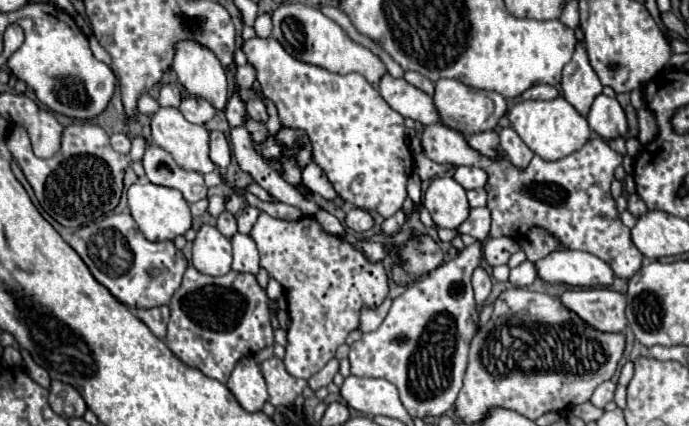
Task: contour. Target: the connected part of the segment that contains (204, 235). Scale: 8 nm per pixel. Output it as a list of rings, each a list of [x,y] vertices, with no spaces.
[[[202,225],[192,247],[192,265],[206,275],[226,275],[232,265],[230,241],[212,225]]]

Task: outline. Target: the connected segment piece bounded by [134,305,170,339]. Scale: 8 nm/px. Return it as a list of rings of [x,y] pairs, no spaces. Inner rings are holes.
[[[162,305],[158,309],[136,309],[134,315],[142,319],[156,337],[160,339],[166,337],[166,321],[170,319],[170,310],[167,305]]]

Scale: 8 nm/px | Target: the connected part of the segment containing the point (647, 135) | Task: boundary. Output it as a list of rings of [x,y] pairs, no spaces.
[[[642,107],[642,109],[638,111],[638,129],[640,129],[640,133],[638,133],[640,143],[648,143],[648,141],[658,133],[654,115],[652,115],[652,111],[648,111],[646,107]]]

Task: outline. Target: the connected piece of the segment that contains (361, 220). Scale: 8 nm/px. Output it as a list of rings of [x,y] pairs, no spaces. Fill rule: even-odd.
[[[352,209],[346,215],[346,227],[356,233],[364,233],[374,227],[374,219],[366,209]]]

